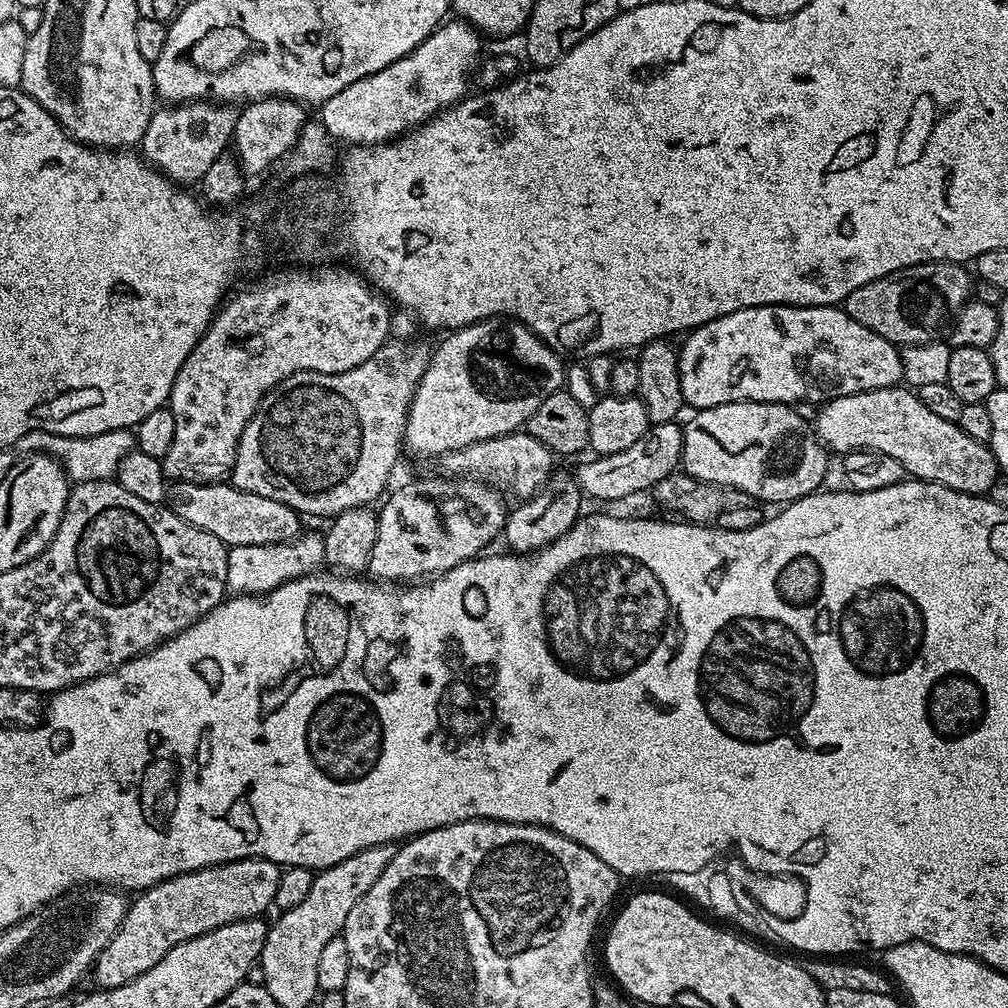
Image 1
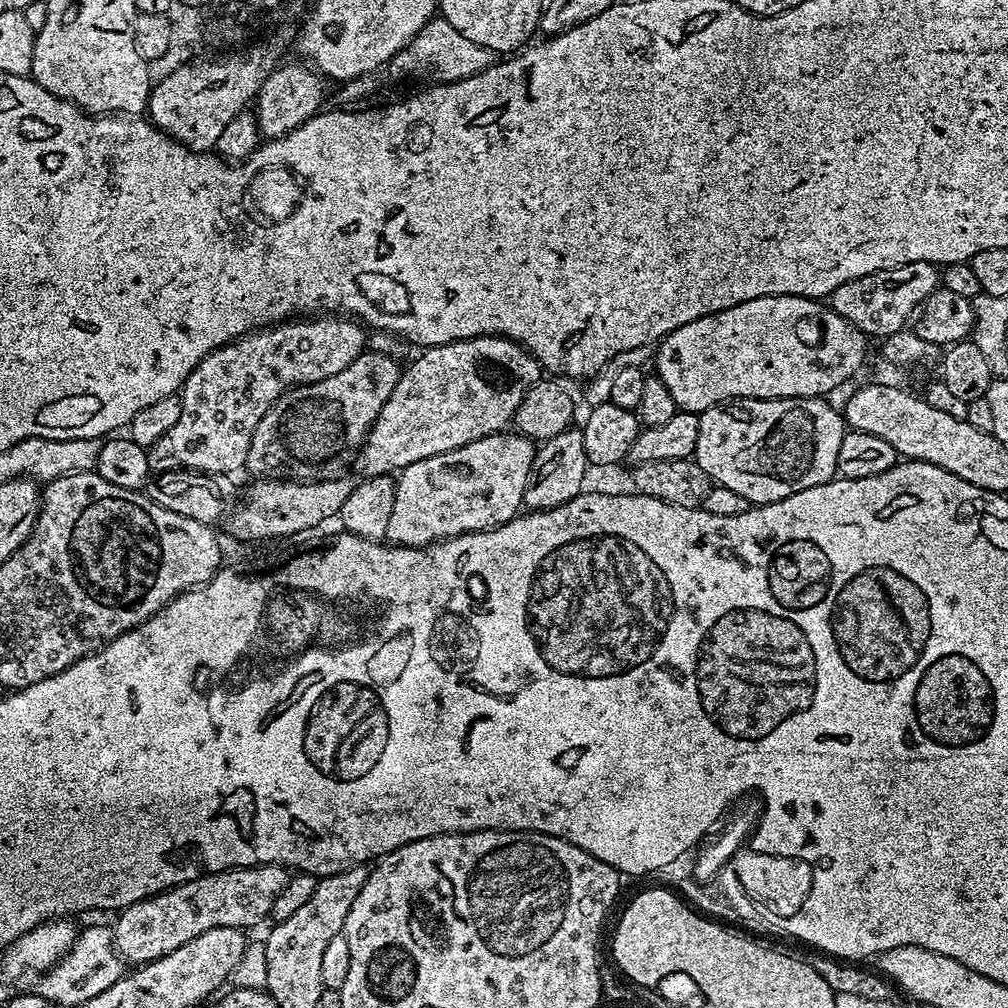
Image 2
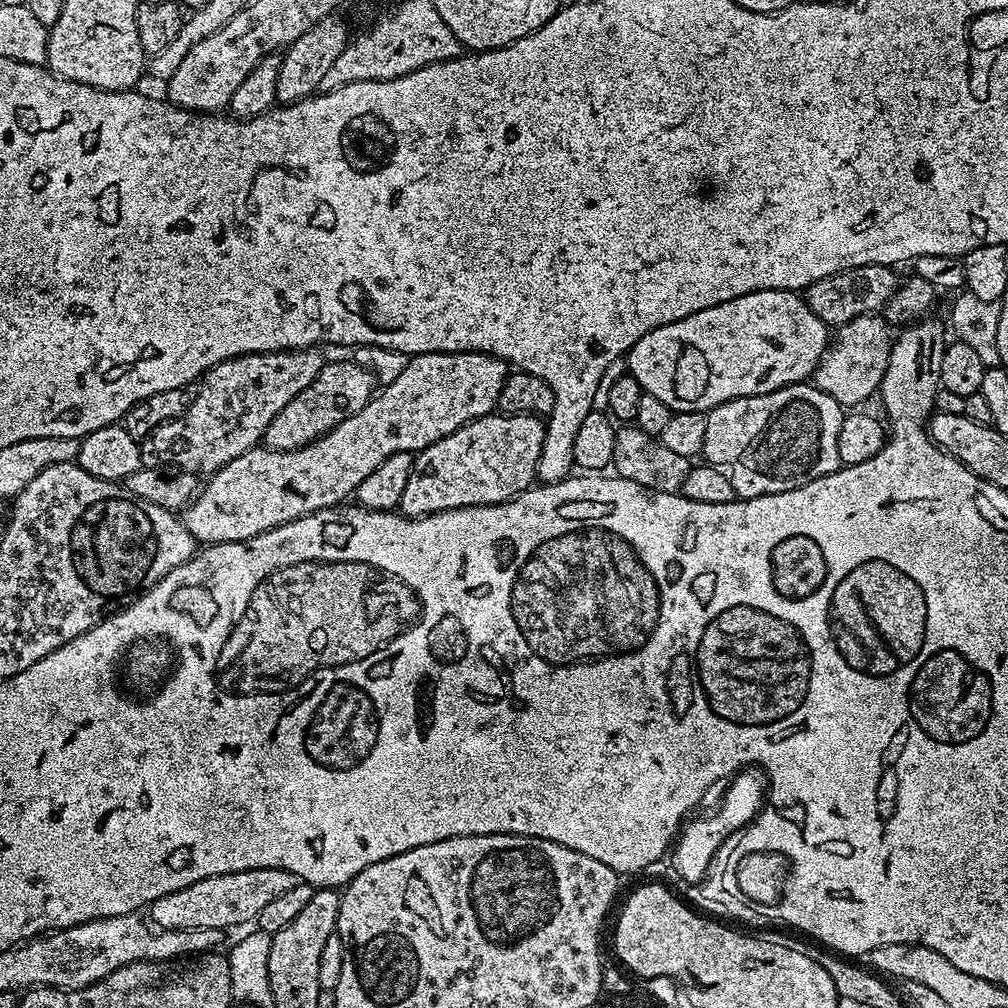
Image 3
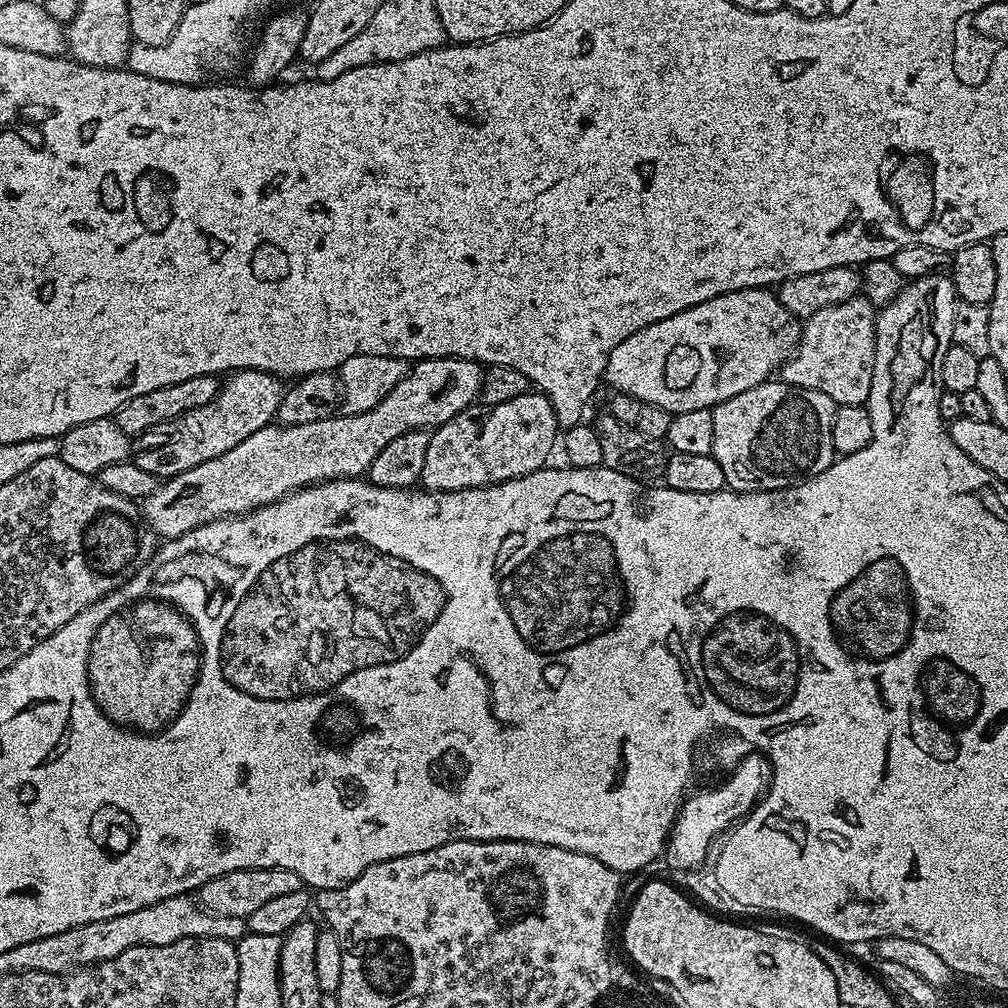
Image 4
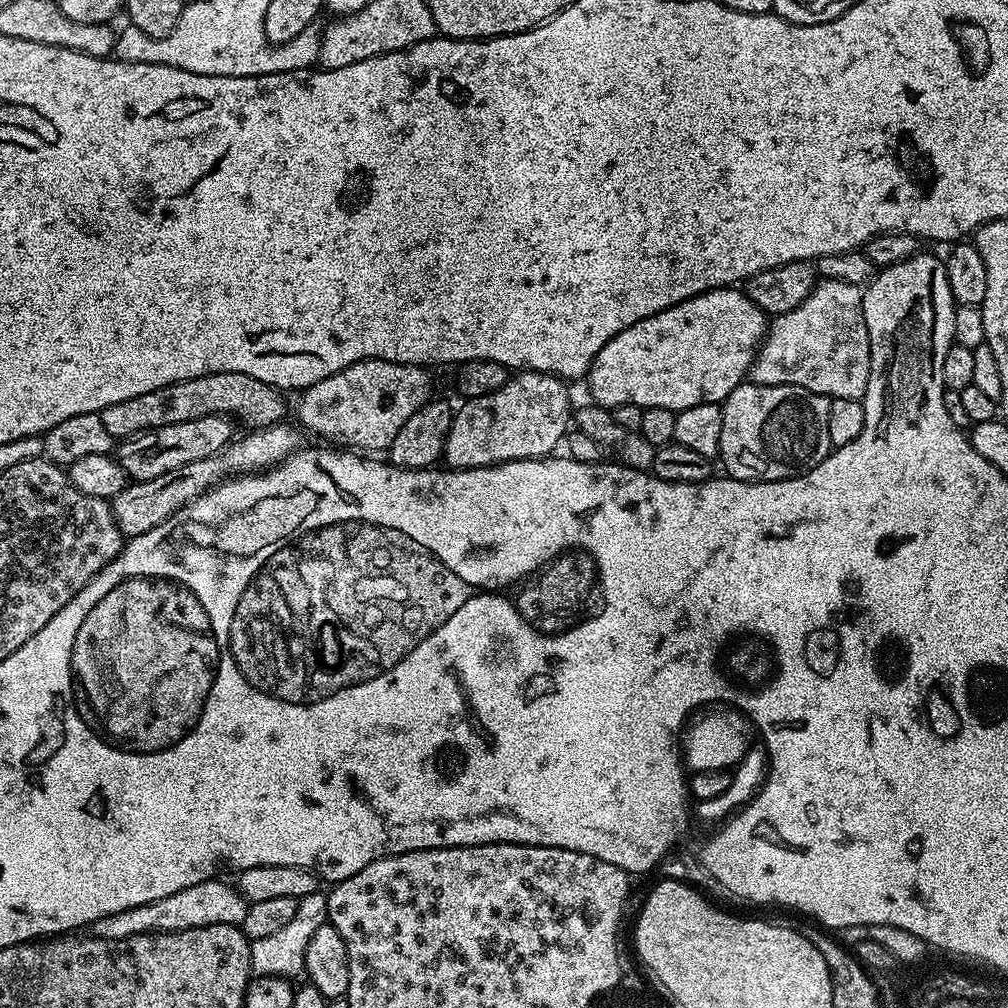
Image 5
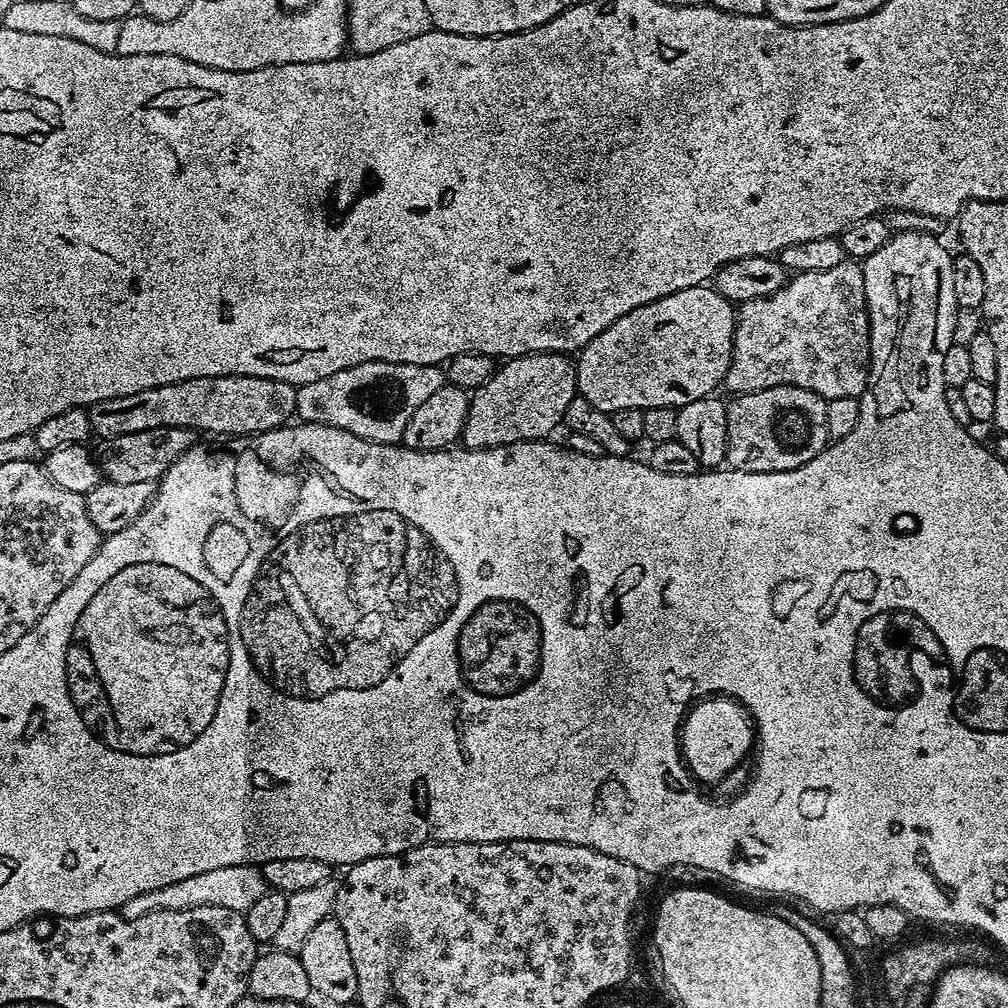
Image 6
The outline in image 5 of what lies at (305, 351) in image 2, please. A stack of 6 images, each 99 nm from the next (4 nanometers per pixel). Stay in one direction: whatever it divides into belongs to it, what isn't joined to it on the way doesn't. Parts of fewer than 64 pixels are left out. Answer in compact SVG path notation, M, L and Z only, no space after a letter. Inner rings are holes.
M207 416L194 418L190 422L178 422L174 426L151 428L137 436L121 439L115 449L114 458L122 466L129 481L158 478L158 474L170 474L170 470L190 466L190 462L210 458L227 448L234 439L232 424L233 421L227 416Z

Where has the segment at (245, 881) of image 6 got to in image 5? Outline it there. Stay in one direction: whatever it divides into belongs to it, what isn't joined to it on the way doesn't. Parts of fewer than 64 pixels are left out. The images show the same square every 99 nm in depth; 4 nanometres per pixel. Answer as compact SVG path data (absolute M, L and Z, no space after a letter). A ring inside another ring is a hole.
M217 878L198 882L198 886L186 886L186 890L170 894L170 898L158 898L158 902L150 902L146 906L134 906L134 910L122 910L122 914L110 914L106 918L98 918L90 925L91 935L101 936L107 940L125 940L147 932L181 932L215 924L243 925L249 903L239 887L232 885L231 888L224 880L227 879Z

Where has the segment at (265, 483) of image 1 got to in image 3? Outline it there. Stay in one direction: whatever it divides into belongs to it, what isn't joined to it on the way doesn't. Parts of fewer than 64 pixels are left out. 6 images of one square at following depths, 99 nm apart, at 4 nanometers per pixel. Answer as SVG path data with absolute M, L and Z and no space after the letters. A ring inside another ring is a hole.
M352 358L325 363L324 369L302 390L295 398L290 398L278 414L274 414L274 422L264 431L263 443L270 448L277 448L279 452L289 452L295 448L306 446L314 442L319 436L326 435L338 422L346 422L350 414L358 414L358 410L366 407L374 395L374 376L372 372Z

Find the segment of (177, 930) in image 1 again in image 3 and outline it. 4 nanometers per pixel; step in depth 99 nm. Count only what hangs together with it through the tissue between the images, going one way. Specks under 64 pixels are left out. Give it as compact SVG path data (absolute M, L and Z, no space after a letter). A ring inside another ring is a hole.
M255 868L254 870L242 870L234 874L218 874L214 878L202 878L202 882L194 882L194 886L186 886L174 894L166 894L158 898L150 905L150 920L157 929L163 930L186 930L187 928L222 928L231 930L235 924L244 924L255 921L258 914L274 898L286 894L298 883L294 874L290 870L281 868Z

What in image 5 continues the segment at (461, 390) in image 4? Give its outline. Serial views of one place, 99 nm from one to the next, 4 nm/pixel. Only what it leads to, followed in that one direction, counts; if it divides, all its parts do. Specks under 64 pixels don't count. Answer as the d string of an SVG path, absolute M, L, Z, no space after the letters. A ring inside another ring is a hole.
M288 422L272 424L269 428L248 430L245 433L245 436L241 440L240 437L233 439L227 448L217 452L215 456L202 458L198 462L190 462L190 466L182 466L178 470L170 470L170 474L158 474L158 478L129 482L122 490L122 494L118 494L110 501L112 517L116 519L116 524L120 527L121 536L131 538L154 530L162 522L169 520L178 509L185 508L191 500L197 500L204 492L215 488L225 478L236 478L241 474L260 474L269 468L275 468L287 456L291 456L293 452L297 451L302 444L302 441L300 441L300 434L302 435L301 429L296 426L291 428Z

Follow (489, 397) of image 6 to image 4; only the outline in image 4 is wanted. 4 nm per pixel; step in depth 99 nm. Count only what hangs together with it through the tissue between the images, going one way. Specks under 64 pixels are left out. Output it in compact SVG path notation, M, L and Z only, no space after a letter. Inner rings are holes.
M529 390L526 394L518 394L518 398L510 398L510 402L498 402L491 405L487 409L488 413L484 413L485 409L480 406L473 406L462 410L458 414L454 414L454 418L450 418L450 422L440 425L439 428L432 432L430 438L430 447L426 450L426 463L422 466L422 474L419 483L430 492L453 492L454 490L466 490L467 488L489 488L491 484L501 484L504 480L513 480L519 476L525 476L531 472L537 472L539 468L545 467L549 463L548 455L552 452L552 447L557 447L558 433L561 431L560 423L554 412L554 406L550 402L550 398L545 396L539 390Z

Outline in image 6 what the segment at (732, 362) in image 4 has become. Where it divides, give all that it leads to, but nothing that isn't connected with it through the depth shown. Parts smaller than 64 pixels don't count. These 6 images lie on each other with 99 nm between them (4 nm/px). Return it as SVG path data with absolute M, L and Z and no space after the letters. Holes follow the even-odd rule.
M702 284L666 294L666 298L658 298L646 306L630 310L630 314L622 314L618 322L606 326L606 330L581 348L575 357L578 395L586 398L590 406L609 414L627 408L654 406L678 410L690 402L698 402L698 398L713 395L716 387L719 389L723 385L724 375L732 361L736 314L733 301L722 298L715 287Z

